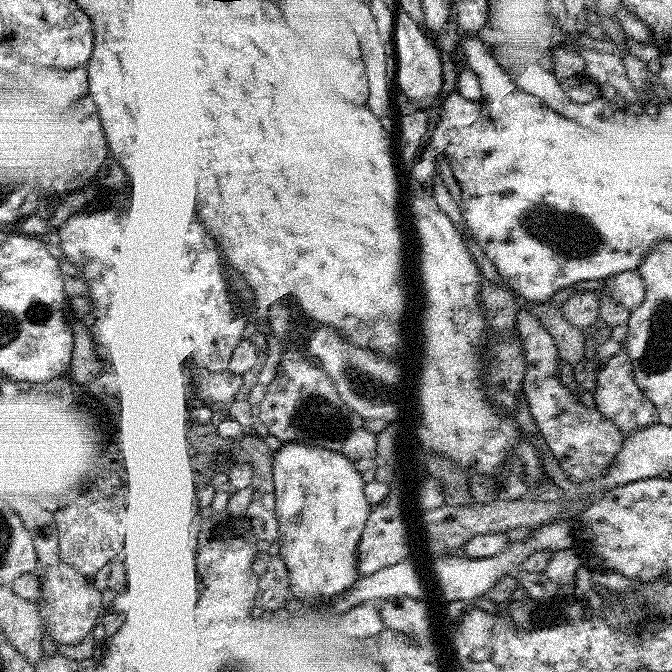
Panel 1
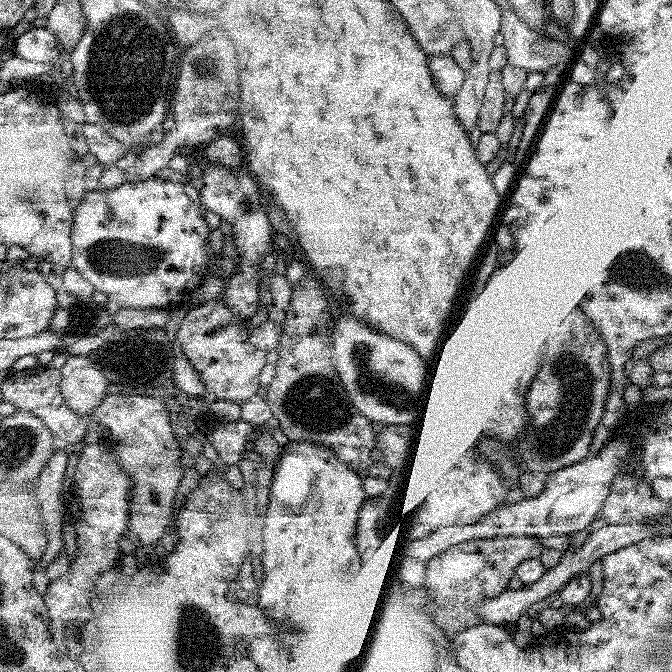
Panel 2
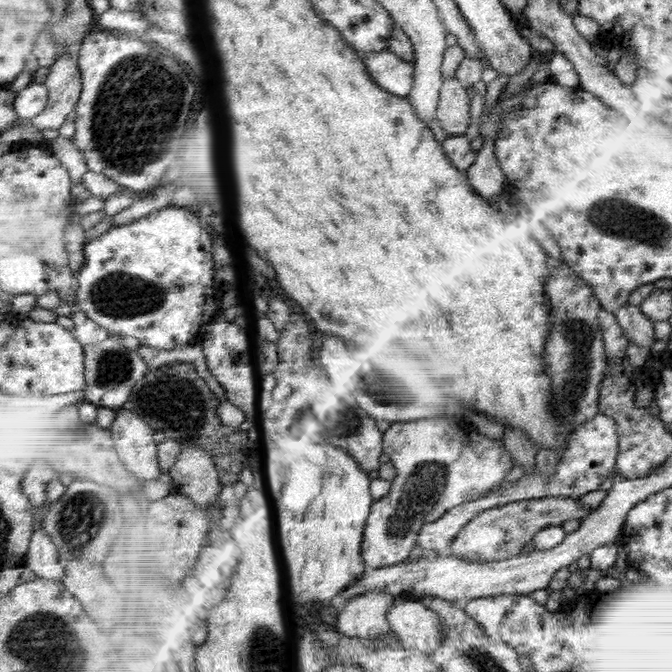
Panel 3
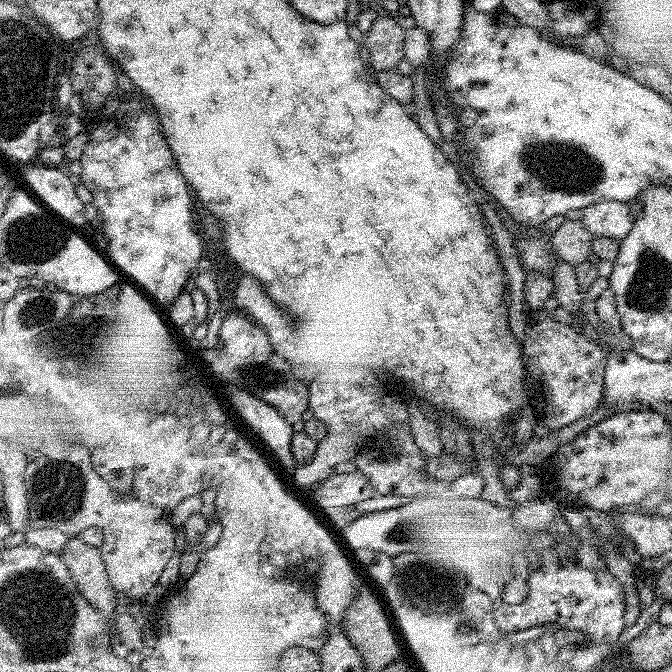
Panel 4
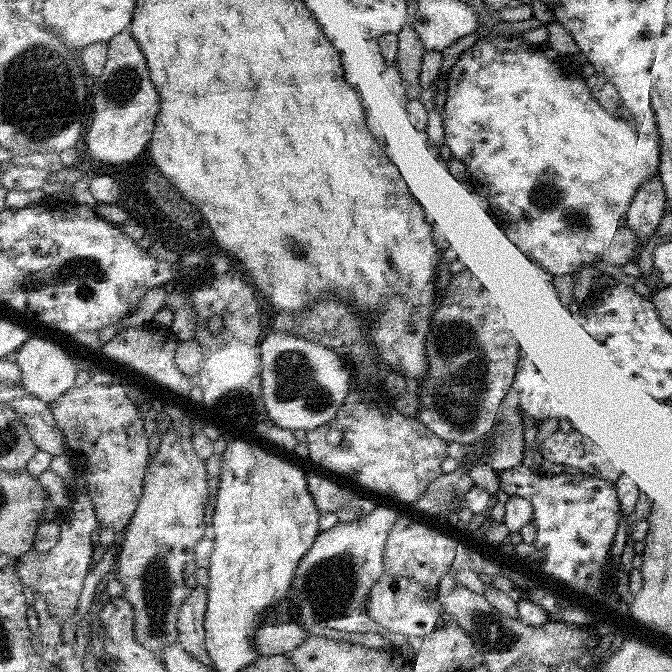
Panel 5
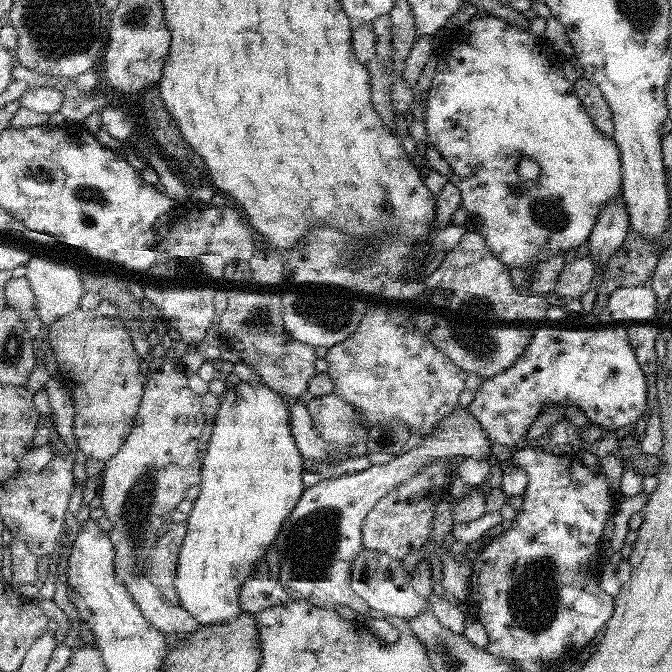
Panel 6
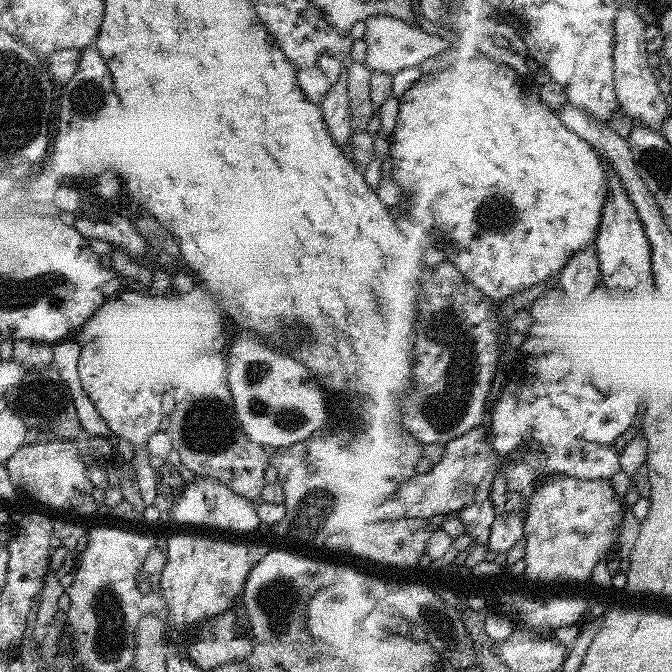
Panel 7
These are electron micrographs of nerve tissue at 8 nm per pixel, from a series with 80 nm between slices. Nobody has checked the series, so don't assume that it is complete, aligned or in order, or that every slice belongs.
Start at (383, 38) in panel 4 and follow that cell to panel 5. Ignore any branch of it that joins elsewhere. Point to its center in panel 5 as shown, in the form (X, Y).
(412, 49)

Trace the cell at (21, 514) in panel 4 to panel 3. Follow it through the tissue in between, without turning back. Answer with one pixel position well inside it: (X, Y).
(41, 473)

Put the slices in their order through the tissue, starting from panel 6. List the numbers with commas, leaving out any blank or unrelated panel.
6, 5, 7, 2, 3, 1, 4

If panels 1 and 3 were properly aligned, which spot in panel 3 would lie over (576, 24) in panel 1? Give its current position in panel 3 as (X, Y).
(657, 38)

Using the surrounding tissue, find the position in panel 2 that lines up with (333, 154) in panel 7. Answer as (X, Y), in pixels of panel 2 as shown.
(457, 148)

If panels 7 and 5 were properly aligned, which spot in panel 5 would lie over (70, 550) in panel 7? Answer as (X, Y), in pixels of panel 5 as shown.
(116, 538)

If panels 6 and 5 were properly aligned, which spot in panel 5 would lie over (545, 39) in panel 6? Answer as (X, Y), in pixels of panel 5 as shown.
(549, 43)

